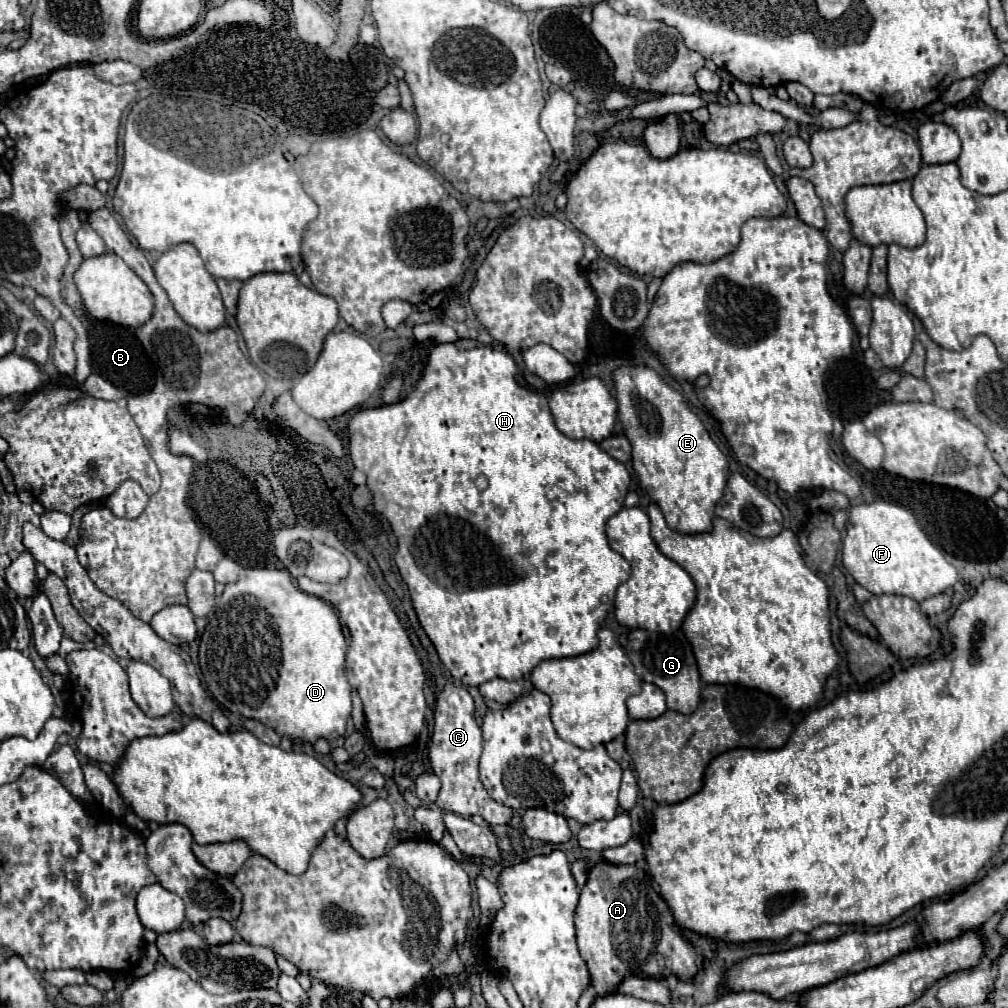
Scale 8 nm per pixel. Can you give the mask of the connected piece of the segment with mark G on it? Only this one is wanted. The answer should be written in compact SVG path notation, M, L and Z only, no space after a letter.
M634 629L628 635L626 655L632 661L634 671L642 681L654 683L664 691L668 709L684 713L684 715L694 713L694 709L700 703L702 681L698 675L696 659L692 655L692 647L690 647L690 643L682 631L664 635L664 633L652 633L646 629Z

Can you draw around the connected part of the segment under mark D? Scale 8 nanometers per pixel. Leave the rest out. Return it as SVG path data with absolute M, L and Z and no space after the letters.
M278 565L242 567L240 579L236 583L226 585L222 597L218 599L214 615L208 621L208 627L206 627L202 641L200 641L200 667L202 667L202 675L206 679L206 685L212 693L212 697L220 705L224 705L228 711L240 713L246 719L256 719L256 721L272 727L280 737L290 737L292 741L298 741L298 743L314 743L322 737L326 741L332 741L332 739L338 739L346 733L346 723L352 713L352 691L350 691L350 685L348 685L346 673L344 673L344 655L346 655L346 639L344 639L342 625L340 625L340 619L338 619L338 613L334 611L334 607L320 597L314 597L314 595L308 595L308 593L296 589L290 573Z

